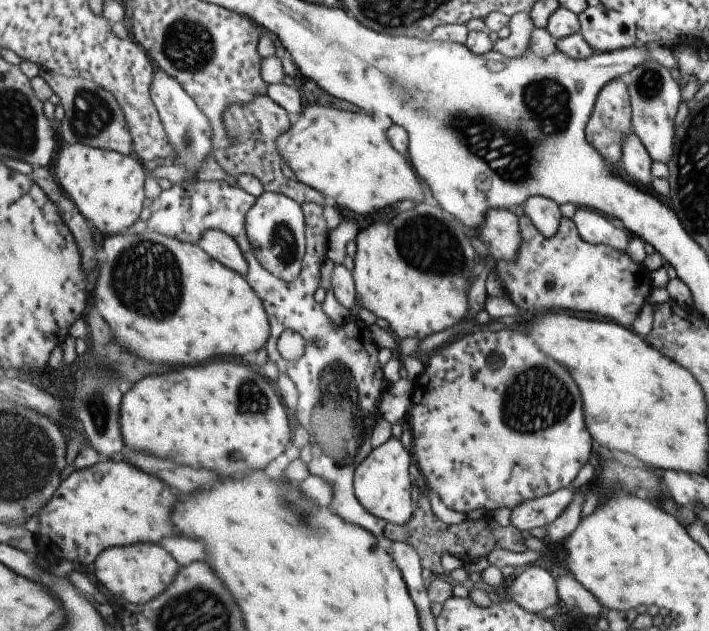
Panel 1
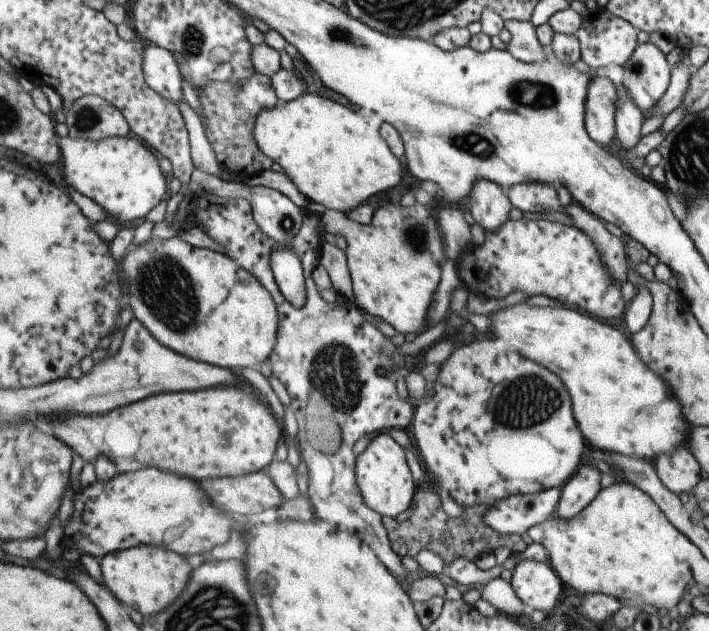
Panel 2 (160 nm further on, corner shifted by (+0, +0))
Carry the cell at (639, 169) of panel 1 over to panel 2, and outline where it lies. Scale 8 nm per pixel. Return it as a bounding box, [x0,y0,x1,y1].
[614,82,643,150]

